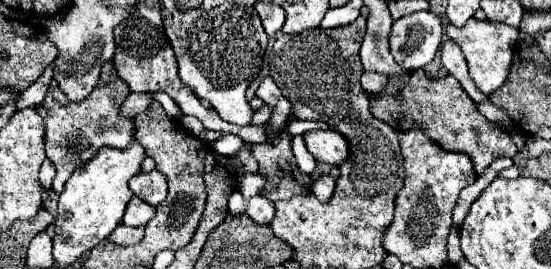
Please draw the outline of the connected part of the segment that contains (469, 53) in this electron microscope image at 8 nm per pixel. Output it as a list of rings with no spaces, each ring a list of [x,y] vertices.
[[[470,19],[464,27],[454,27],[448,25],[446,27],[446,35],[460,45],[460,49],[466,55],[468,67],[470,67],[470,77],[474,79],[474,83],[478,85],[478,89],[486,95],[494,93],[498,87],[504,85],[510,65],[512,65],[512,55],[514,55],[514,47],[518,41],[518,29],[512,29],[508,25],[502,23],[490,23],[490,21],[476,21]]]

